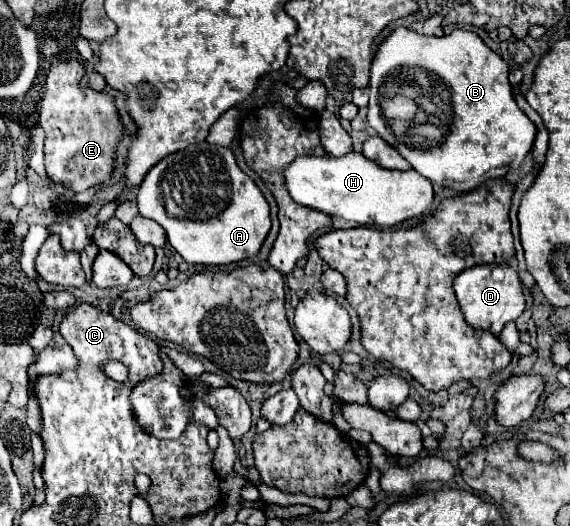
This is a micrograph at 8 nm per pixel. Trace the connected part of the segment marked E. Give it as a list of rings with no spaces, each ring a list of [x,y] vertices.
[[[78,60],[52,62],[40,110],[40,126],[46,132],[44,158],[48,178],[72,192],[84,192],[110,180],[116,166],[116,146],[124,136],[124,124],[116,112],[114,96],[80,86],[84,70],[84,64]]]

